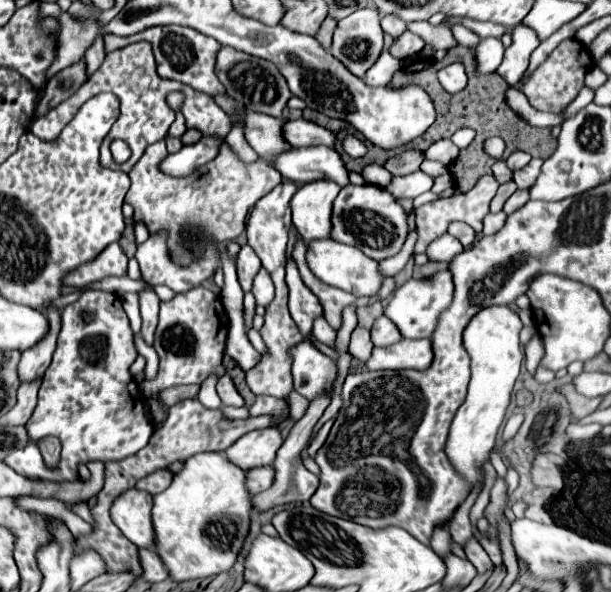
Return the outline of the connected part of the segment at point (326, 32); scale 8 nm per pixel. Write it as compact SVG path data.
M328 17L328 19L326 19L322 25L320 25L318 33L314 35L314 37L316 37L316 39L322 43L322 47L324 47L324 49L328 49L328 47L330 47L330 43L332 43L332 33L334 33L332 29L334 29L334 27L336 27L336 21Z

